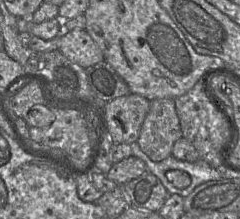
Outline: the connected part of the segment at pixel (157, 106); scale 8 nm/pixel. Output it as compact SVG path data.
M174 99L150 101L137 141L142 151L154 162L163 161L172 155L173 145L181 137Z

